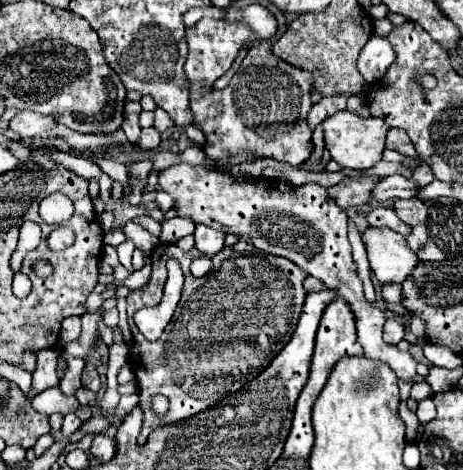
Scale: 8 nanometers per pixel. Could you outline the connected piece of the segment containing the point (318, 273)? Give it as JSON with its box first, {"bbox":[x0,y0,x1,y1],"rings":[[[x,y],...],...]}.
{"bbox":[157,164,417,380],"rings":[[[175,164],[161,172],[157,190],[165,190],[175,198],[179,216],[191,216],[197,224],[203,222],[215,230],[235,234],[239,240],[267,254],[289,258],[299,268],[319,278],[325,288],[335,290],[337,296],[343,296],[343,300],[351,304],[365,356],[387,362],[401,380],[415,378],[417,360],[409,352],[385,344],[381,338],[387,316],[363,296],[363,284],[357,276],[357,264],[353,262],[351,244],[347,240],[347,214],[329,198],[323,186],[315,182],[293,186],[271,178],[219,176],[215,168]]]}

